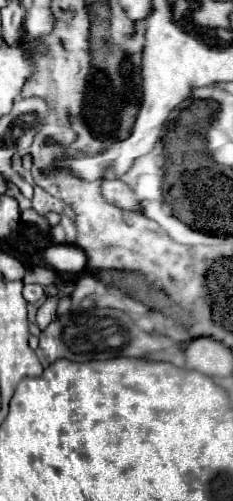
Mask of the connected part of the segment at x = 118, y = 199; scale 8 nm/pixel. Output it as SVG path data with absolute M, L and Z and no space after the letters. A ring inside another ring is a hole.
M107 179L101 189L103 189L103 197L109 203L113 203L121 209L127 209L127 211L143 211L141 201L133 193L133 189L127 183L123 183L121 179Z

